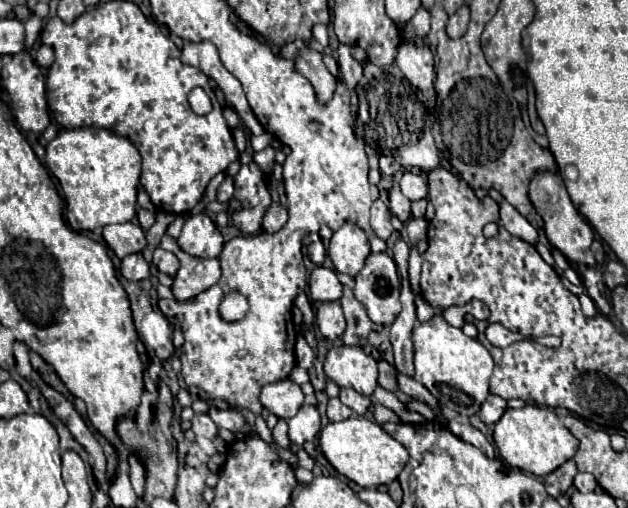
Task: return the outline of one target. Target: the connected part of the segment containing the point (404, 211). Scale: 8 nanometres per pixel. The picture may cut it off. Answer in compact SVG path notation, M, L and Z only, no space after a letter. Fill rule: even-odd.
M395 184L389 192L389 210L401 220L401 222L407 222L411 218L411 202L401 194L399 186Z

